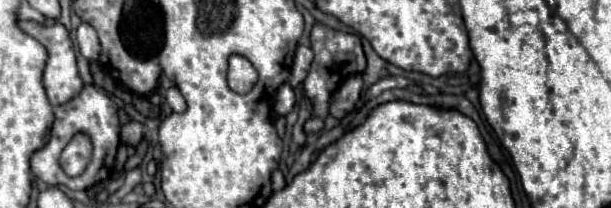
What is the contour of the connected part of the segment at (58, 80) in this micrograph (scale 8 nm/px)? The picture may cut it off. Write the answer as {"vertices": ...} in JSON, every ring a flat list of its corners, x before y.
{"vertices":[[20,21,20,27,28,35,36,37,48,49,48,63,46,63,46,69,44,69,44,89,46,89,46,95,48,95,50,103,52,105,62,105,62,103,67,103,70,99,74,99,82,91,84,81,78,75,76,55,74,55,72,41,70,41,68,31,64,29,64,25,60,25,60,23,40,25,40,23,34,23,34,21]]}

